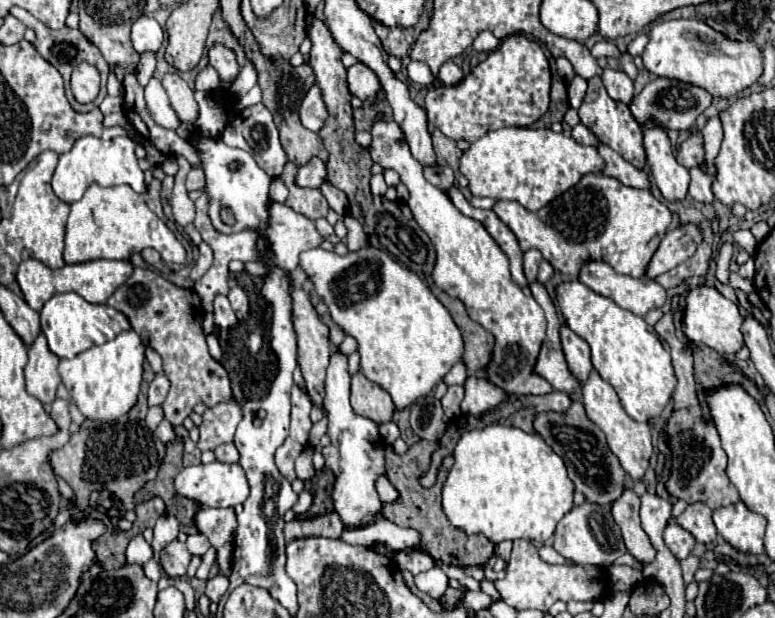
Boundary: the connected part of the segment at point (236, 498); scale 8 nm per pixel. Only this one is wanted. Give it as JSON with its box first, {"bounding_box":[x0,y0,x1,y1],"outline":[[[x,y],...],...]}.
{"bounding_box":[175,462,249,508],"outline":[[[225,462],[183,468],[175,478],[175,490],[181,496],[199,502],[201,506],[213,506],[213,508],[233,508],[237,504],[243,504],[249,496],[249,484],[241,464],[225,464]]]}

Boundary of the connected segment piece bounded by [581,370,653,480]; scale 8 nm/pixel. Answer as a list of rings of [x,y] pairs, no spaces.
[[[591,370],[587,382],[583,384],[583,390],[581,390],[581,400],[585,404],[585,412],[587,412],[587,418],[597,424],[603,434],[607,436],[607,444],[611,448],[611,452],[619,458],[621,466],[625,468],[625,472],[633,478],[633,480],[639,480],[643,478],[645,470],[649,468],[649,458],[653,454],[653,444],[651,444],[651,432],[649,432],[649,426],[647,424],[641,424],[641,422],[635,422],[633,418],[629,418],[619,402],[619,396],[617,392],[613,390],[613,386],[609,382],[605,382],[595,370]]]

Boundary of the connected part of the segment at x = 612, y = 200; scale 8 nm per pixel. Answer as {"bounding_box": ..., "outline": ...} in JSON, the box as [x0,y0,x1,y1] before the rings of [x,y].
{"bounding_box":[491,174,671,278],"outline":[[[585,174],[577,186],[537,212],[503,200],[495,202],[491,210],[511,228],[523,252],[537,248],[555,270],[569,278],[577,278],[581,262],[589,258],[609,262],[619,274],[641,278],[671,224],[671,210],[649,190],[623,186],[605,174]]]}

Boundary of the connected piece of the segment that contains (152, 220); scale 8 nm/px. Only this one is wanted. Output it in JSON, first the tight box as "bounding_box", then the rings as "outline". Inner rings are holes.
{"bounding_box":[65,184,187,264],"outline":[[[97,184],[89,186],[81,200],[71,204],[67,230],[65,230],[65,262],[79,264],[89,260],[129,260],[131,254],[143,248],[155,248],[165,262],[185,264],[187,252],[175,234],[165,226],[165,222],[147,208],[141,194],[131,186],[111,186],[101,188]]]}

